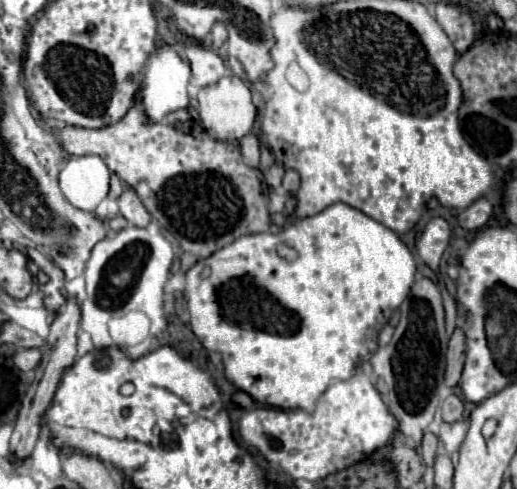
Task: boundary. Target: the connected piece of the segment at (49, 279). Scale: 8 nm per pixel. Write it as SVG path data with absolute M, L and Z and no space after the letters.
M20 248L20 250L24 250L28 254L30 272L34 272L34 276L42 282L40 290L44 292L46 308L56 312L68 298L68 292L66 292L66 286L64 286L66 278L62 274L62 270L58 266L54 266L54 262L38 250L28 250L28 248Z

